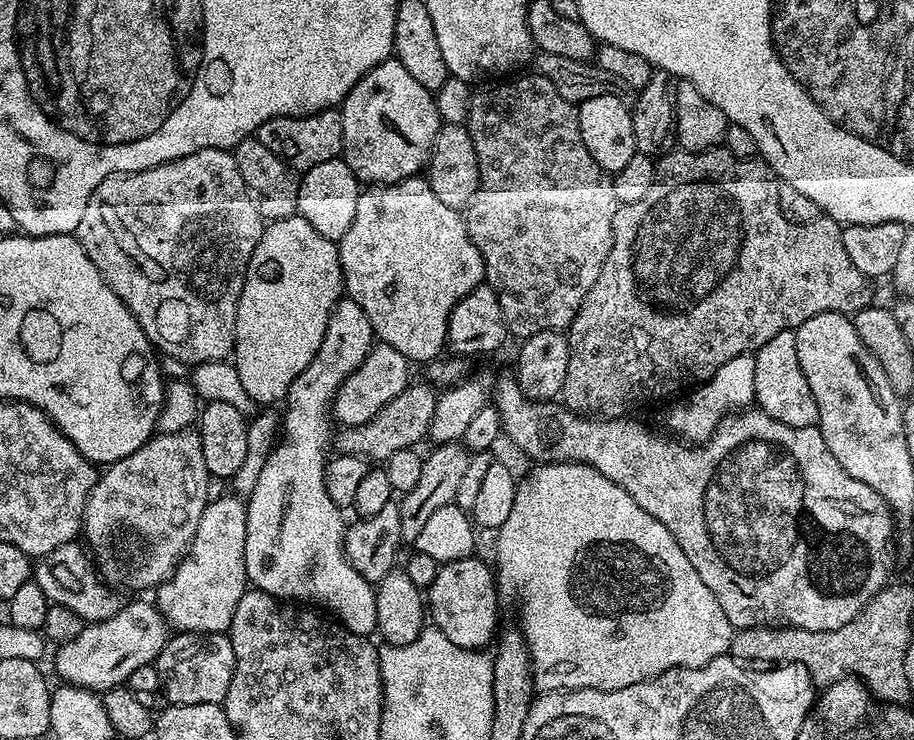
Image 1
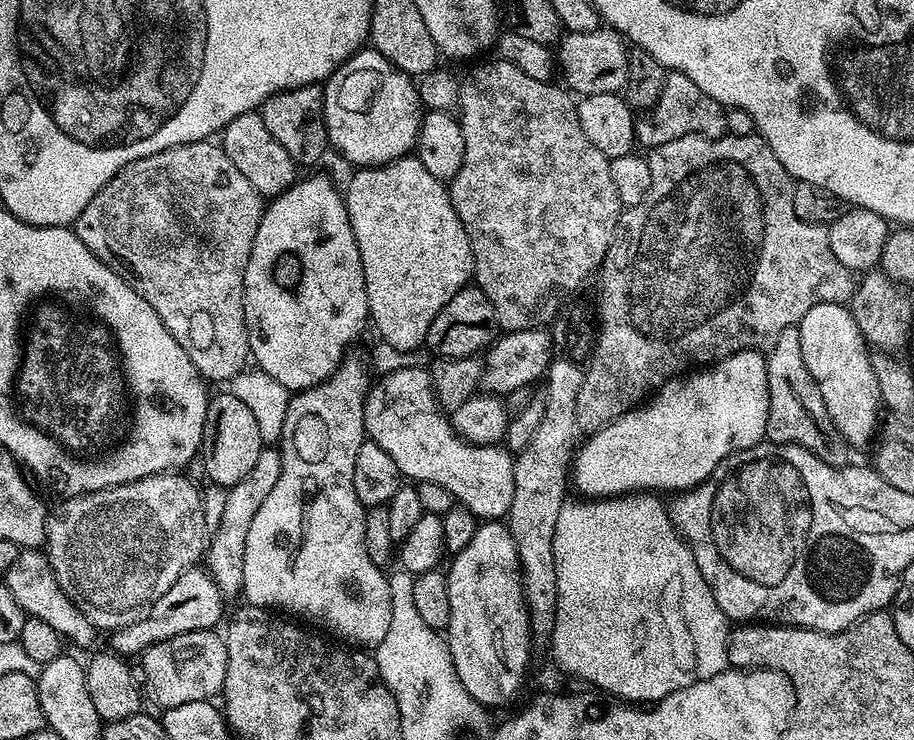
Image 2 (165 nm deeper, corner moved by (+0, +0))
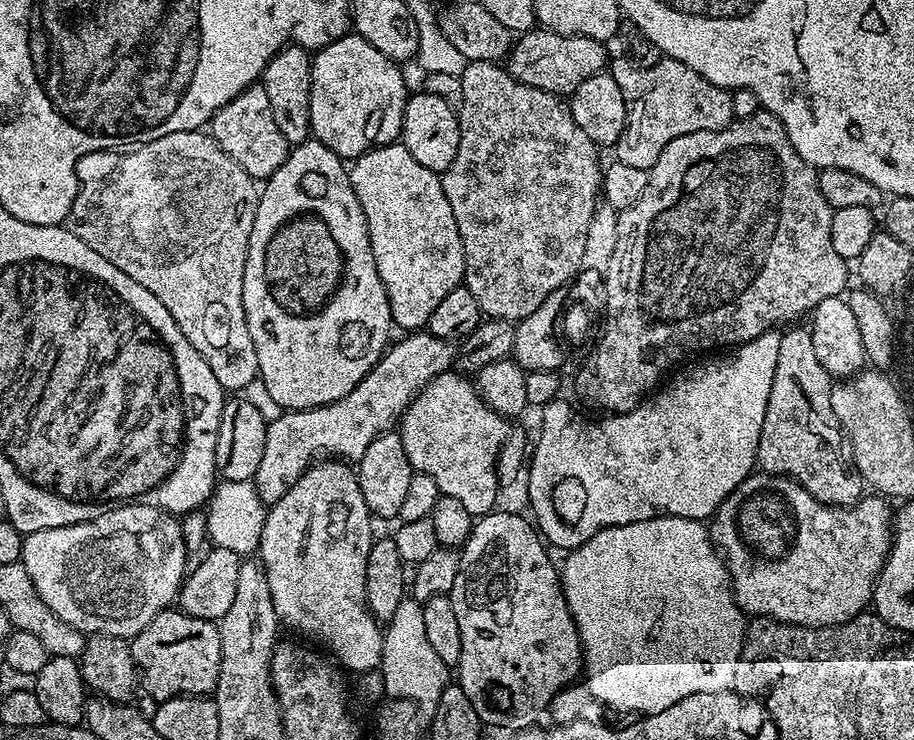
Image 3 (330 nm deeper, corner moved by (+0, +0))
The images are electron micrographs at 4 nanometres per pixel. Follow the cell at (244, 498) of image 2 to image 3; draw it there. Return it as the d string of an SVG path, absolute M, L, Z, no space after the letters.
M416 330L411 334L404 334L400 341L393 343L381 356L379 362L372 367L342 398L338 398L329 404L323 404L317 408L298 408L284 410L278 418L268 421L266 430L266 446L262 449L262 462L258 462L258 470L254 477L254 483L258 494L263 498L265 505L271 506L302 478L302 474L310 467L317 458L339 458L345 462L358 462L362 454L370 447L370 442L378 438L382 433L395 429L401 416L410 406L410 402L423 388L431 382L435 376L449 371L457 359L458 352L449 341L433 336L427 330Z

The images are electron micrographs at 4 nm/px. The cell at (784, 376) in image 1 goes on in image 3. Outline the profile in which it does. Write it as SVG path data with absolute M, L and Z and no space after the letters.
M800 326L789 327L780 338L778 366L774 366L756 458L763 471L789 476L824 504L852 506L865 495L866 485L855 465L845 430L834 418L834 380L818 362L818 354L814 354L811 331L796 327Z

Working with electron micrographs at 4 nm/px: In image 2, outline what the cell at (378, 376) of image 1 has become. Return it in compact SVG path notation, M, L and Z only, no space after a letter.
M396 368L380 381L373 383L364 400L364 431L398 466L401 477L412 482L429 480L450 490L453 501L473 512L481 521L496 522L507 517L510 502L514 502L514 456L504 446L469 444L461 440L452 429L449 417L441 410L432 390L432 374L424 368Z

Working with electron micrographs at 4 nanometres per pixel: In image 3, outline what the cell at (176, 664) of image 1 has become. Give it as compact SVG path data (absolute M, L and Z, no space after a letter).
M179 610L159 612L145 628L131 637L132 657L147 695L157 702L175 696L208 696L215 693L222 646L220 629L213 621L194 618Z

